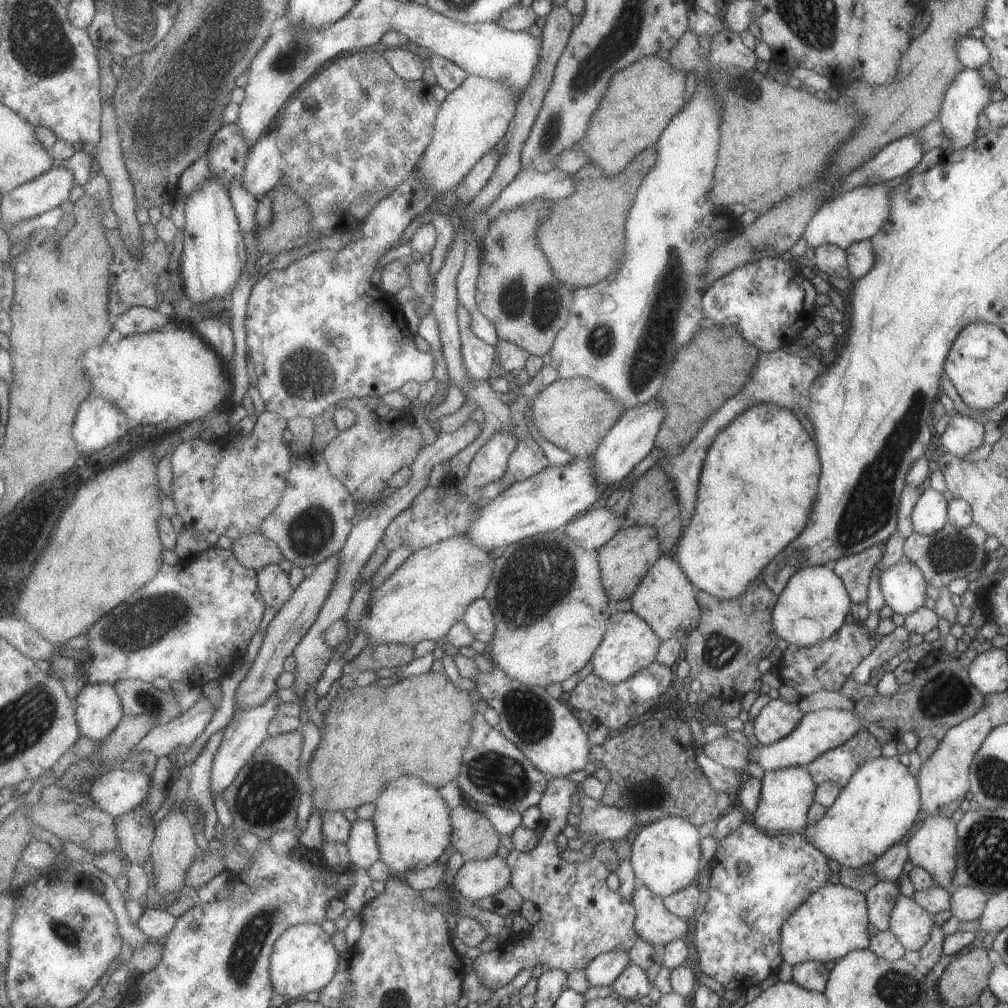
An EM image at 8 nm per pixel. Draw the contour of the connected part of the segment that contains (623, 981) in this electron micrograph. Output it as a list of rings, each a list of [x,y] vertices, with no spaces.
[[[631,963],[611,985],[616,995],[626,1003],[640,1000],[643,996],[648,996],[648,992],[654,986],[646,975],[646,970],[634,963]]]

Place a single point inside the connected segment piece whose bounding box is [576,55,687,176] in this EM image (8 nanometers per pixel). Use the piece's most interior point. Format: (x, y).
(642, 100)

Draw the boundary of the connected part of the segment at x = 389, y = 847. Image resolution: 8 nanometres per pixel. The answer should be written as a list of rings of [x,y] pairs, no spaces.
[[[406,775],[392,783],[376,803],[372,819],[378,828],[381,859],[392,867],[395,875],[404,877],[406,872],[441,862],[442,856],[454,844],[454,809],[450,808],[439,789],[424,778]]]

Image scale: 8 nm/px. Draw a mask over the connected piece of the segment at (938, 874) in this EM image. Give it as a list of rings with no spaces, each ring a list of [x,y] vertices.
[[[929,816],[907,841],[911,866],[925,868],[936,885],[950,888],[956,872],[958,832],[951,817]]]

